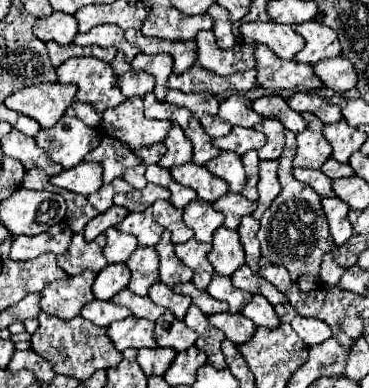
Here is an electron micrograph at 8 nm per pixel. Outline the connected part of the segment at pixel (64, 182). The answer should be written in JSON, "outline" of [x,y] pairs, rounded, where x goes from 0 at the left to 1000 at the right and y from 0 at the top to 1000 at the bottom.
{"outline":[[[217,418],[190,438],[168,438],[157,454],[136,459],[136,474],[179,485],[190,495],[244,505],[276,479],[276,428]]]}

